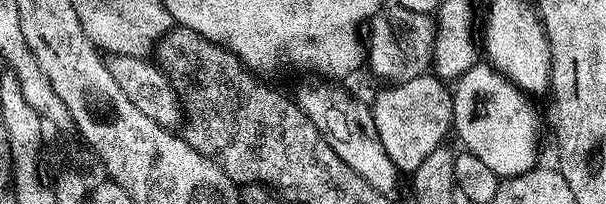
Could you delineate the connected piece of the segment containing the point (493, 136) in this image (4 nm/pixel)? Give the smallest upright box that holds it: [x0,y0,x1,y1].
[453,62,538,177]

